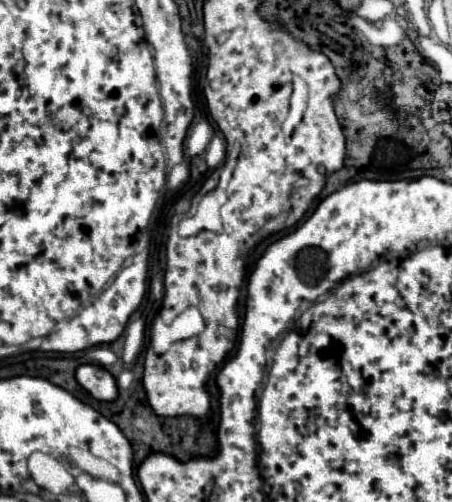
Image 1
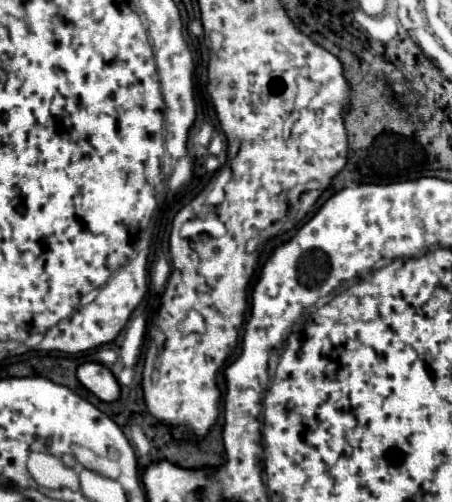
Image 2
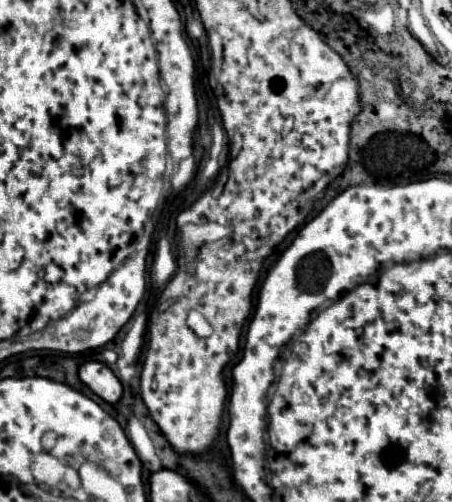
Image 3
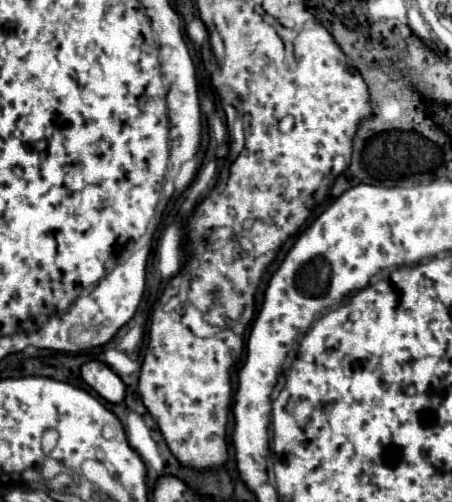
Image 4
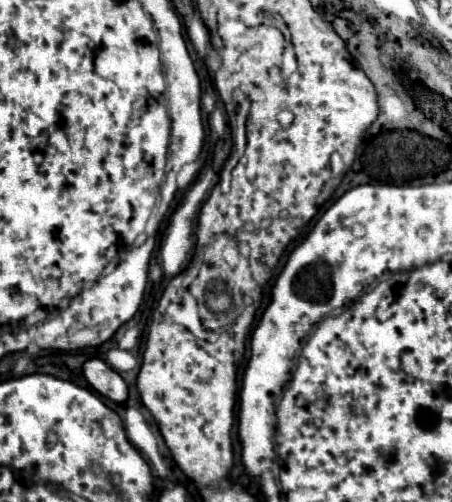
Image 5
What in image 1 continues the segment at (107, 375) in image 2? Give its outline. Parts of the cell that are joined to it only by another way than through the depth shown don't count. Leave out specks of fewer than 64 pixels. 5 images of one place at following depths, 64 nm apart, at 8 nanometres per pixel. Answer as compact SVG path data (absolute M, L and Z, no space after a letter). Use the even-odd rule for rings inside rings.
M82 364L82 366L78 366L76 380L96 400L112 402L118 396L118 386L116 386L114 376L106 368L102 368L98 364Z

